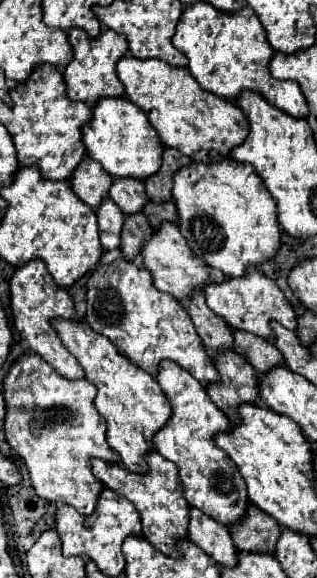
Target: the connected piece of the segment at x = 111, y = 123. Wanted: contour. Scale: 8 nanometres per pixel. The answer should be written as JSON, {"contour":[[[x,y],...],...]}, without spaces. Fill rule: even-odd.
{"contour":[[[125,96],[119,98],[99,98],[93,104],[91,120],[81,128],[83,144],[87,148],[87,156],[97,160],[113,178],[139,178],[155,174],[161,166],[161,140],[155,128],[149,124],[145,112],[129,102]]]}

